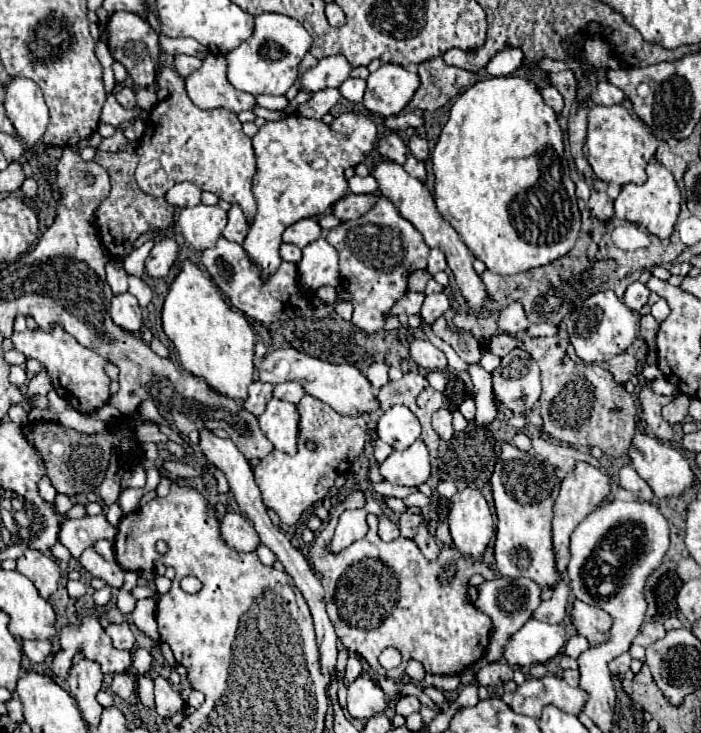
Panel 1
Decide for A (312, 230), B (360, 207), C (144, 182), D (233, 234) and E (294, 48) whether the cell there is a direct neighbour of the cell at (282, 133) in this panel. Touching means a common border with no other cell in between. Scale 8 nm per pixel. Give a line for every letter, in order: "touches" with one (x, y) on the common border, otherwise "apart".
A: touches (293, 223)
B: touches (338, 200)
C: touches (252, 180)
D: touches (247, 233)
E: apart

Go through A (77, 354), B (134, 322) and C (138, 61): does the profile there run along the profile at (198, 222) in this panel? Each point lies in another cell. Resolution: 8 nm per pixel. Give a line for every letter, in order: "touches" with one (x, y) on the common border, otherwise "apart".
A: apart
B: apart
C: apart

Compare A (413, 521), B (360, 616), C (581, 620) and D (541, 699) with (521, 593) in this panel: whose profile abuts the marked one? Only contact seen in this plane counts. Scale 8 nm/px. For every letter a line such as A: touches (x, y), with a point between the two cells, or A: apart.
A: apart
B: touches (488, 634)
C: apart
D: apart

